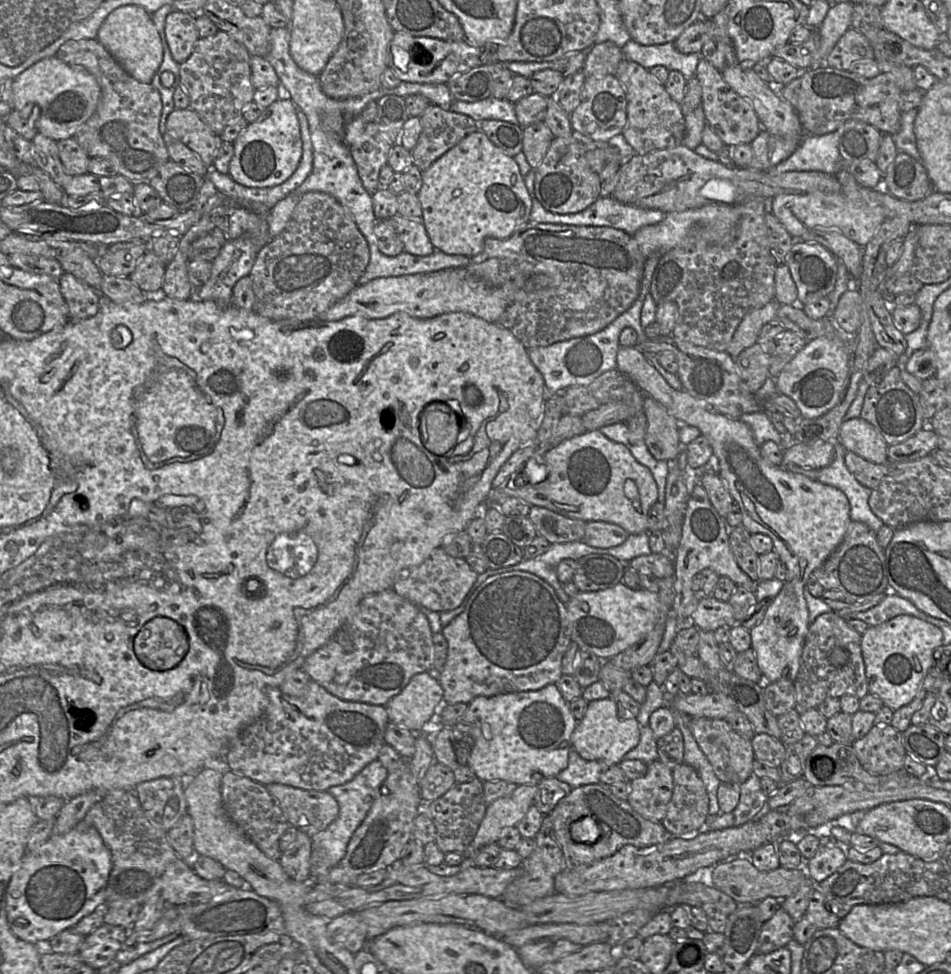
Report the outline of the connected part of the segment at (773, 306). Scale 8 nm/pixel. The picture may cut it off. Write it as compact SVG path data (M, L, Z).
M773 299L764 306L746 313L737 326L726 352L735 359L741 351L754 345L763 325L776 318L780 305Z

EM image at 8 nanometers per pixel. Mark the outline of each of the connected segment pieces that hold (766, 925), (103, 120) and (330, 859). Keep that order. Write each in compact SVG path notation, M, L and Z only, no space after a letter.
M780 906L775 914L763 923L756 953L768 954L785 947L793 939L794 924L790 915Z
M97 39L69 40L64 43L55 56L70 66L82 66L97 80L101 97L93 115L83 123L73 138L90 158L101 157L109 160L117 175L122 175L133 183L149 181L157 170L169 159L169 153L160 133L162 99L152 84L145 84L130 76L117 60Z
M379 760L366 765L350 781L329 788L327 791L336 799L339 806L337 818L323 831L310 837L311 839L311 865L310 883L318 877L324 877L330 869L339 864L346 854L347 846L355 830L368 815L374 801L381 796L381 786L388 776L388 771Z

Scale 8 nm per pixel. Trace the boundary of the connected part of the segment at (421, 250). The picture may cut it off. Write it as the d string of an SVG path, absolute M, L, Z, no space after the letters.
M399 214L389 218L389 220L403 242L405 252L427 256L435 251L421 220L409 219Z

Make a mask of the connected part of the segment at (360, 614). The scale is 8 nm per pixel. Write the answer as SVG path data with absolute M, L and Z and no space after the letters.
M387 589L365 596L353 615L328 643L305 659L302 670L311 680L341 700L386 706L413 676L429 672L432 665L432 630L427 617L413 603L399 596L393 589Z

